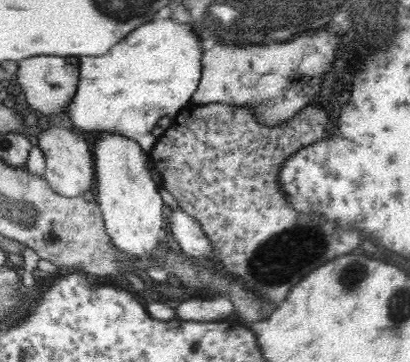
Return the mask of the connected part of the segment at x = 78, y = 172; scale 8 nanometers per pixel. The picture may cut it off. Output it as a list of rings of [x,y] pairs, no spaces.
[[[55,125],[45,131],[34,130],[32,138],[43,152],[46,163],[43,176],[55,193],[77,197],[83,196],[87,190],[95,190],[94,158],[83,135],[77,135],[70,128]]]

